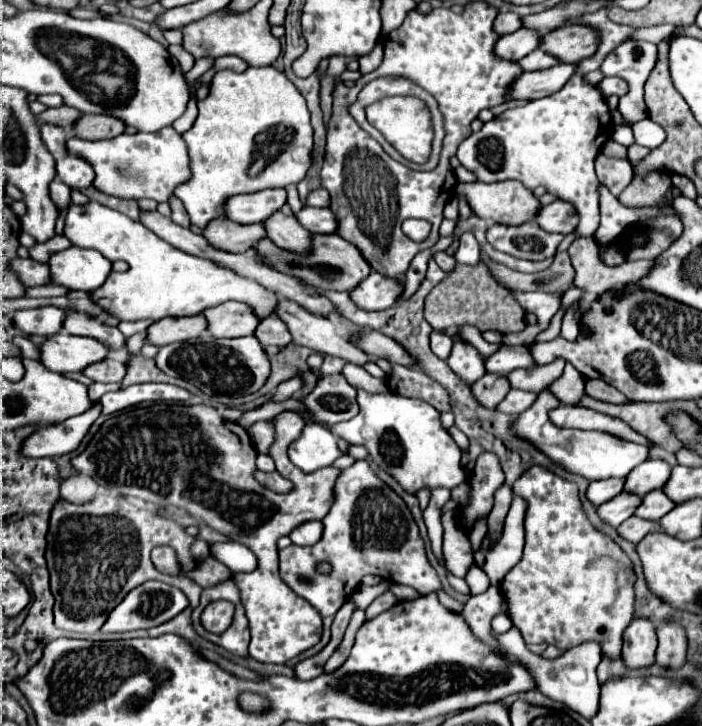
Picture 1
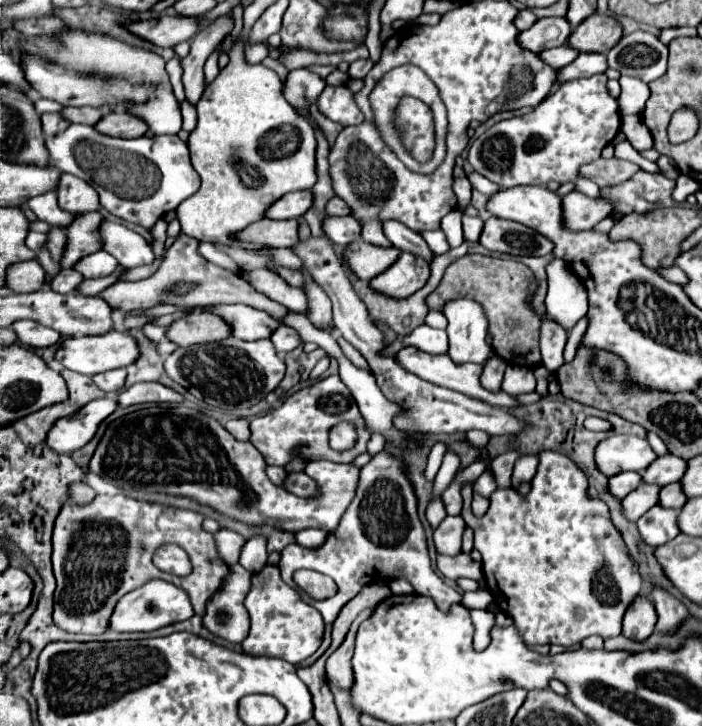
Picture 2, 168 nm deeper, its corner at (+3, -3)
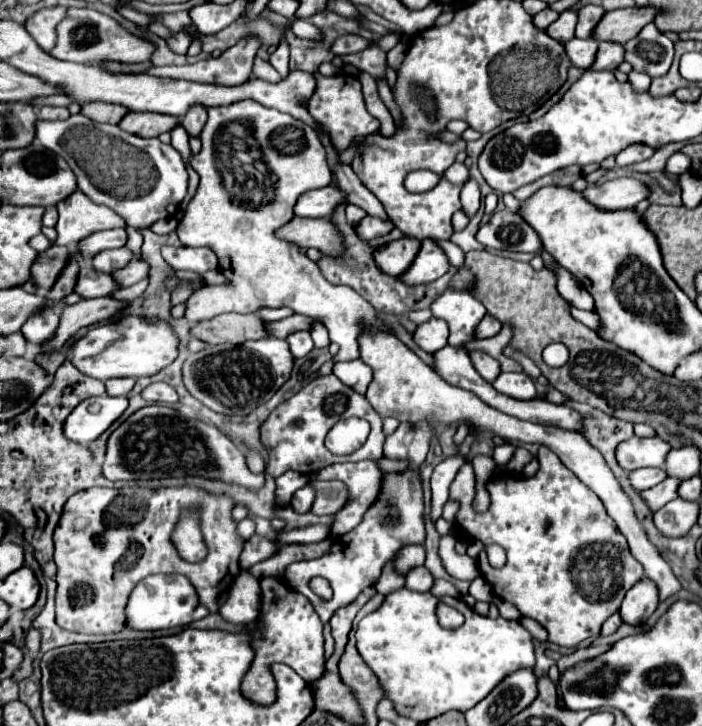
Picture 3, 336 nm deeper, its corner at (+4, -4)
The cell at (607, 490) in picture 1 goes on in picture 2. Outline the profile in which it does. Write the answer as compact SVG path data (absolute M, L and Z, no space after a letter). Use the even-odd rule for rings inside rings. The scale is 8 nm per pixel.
M631 471L619 473L619 475L609 477L609 493L615 499L623 499L627 493L637 489L639 483L641 483L641 475L639 473L631 473Z

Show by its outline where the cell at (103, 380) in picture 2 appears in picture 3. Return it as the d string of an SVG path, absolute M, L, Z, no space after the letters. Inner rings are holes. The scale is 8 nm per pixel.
M112 378L106 382L106 394L108 396L128 396L134 382L136 382L134 378Z

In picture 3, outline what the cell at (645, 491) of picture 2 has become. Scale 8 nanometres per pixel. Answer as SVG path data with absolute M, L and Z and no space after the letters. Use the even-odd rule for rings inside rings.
M666 478L664 482L660 482L658 486L650 488L650 490L644 490L642 492L642 498L646 500L646 504L656 512L660 510L664 504L668 504L670 500L678 498L678 486L680 486L680 480L678 478Z

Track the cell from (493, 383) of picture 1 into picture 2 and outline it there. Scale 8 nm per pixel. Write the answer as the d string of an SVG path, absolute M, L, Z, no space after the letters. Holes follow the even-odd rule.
M493 355L487 363L485 363L485 369L481 373L481 385L487 389L487 391L501 391L501 383L503 383L503 373L505 373L505 367L507 363Z

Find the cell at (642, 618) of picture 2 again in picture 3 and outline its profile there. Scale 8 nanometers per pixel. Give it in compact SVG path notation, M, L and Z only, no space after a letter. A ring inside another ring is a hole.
M644 576L626 592L626 598L620 608L622 620L632 626L640 624L642 620L648 620L648 616L652 616L652 612L656 610L658 600L658 586Z

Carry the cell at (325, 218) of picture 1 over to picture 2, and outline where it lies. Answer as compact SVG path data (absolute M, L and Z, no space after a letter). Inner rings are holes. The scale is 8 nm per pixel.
M325 217L323 219L323 233L335 245L347 245L359 239L359 223L353 217Z

